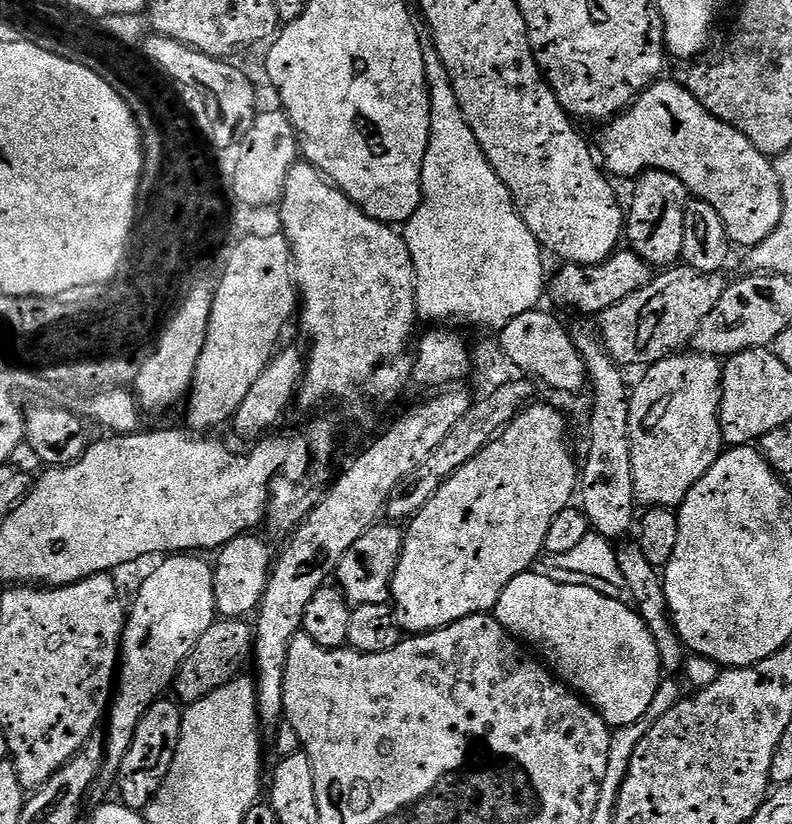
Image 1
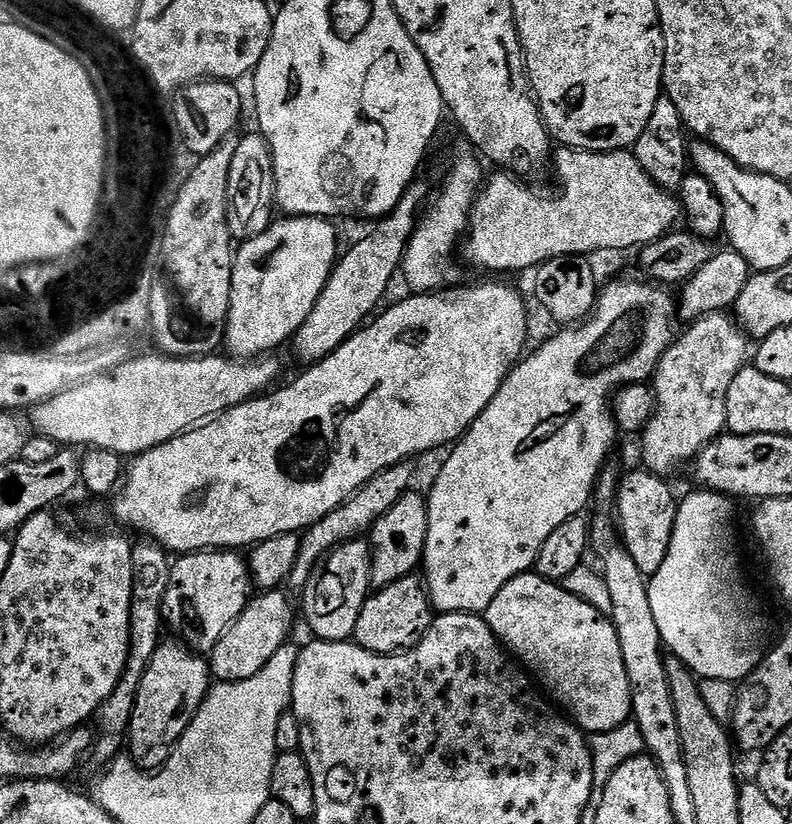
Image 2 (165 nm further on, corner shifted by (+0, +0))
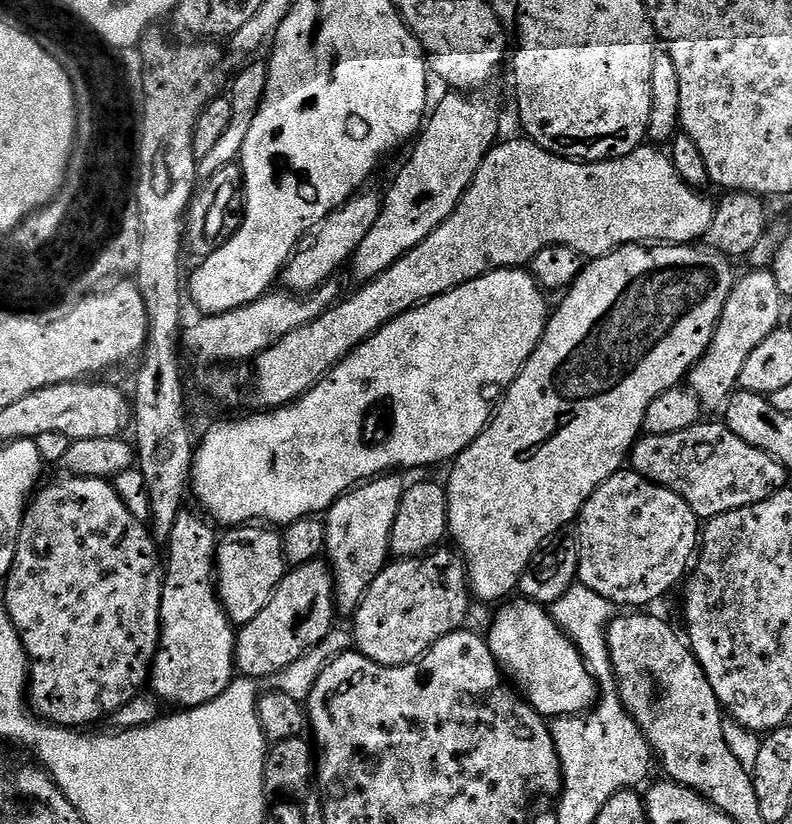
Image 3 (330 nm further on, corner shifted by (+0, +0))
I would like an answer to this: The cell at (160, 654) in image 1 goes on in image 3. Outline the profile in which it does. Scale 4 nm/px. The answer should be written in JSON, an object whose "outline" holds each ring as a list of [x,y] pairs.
{"outline":[[[253,522],[232,526],[219,537],[216,545],[216,595],[224,604],[233,625],[243,626],[254,622],[270,602],[274,590],[282,582],[286,571],[284,538],[279,531]]]}

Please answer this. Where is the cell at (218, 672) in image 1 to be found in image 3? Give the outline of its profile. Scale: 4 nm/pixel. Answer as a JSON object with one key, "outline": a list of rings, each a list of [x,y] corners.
{"outline":[[[317,558],[305,564],[295,565],[291,570],[285,571],[278,590],[270,598],[266,610],[254,618],[254,622],[243,625],[236,637],[236,667],[239,675],[251,678],[257,682],[263,681],[263,676],[274,678],[290,662],[298,662],[311,648],[318,646],[326,634],[330,634],[337,623],[338,609],[336,606],[336,585],[332,583],[332,569],[323,559]]]}

